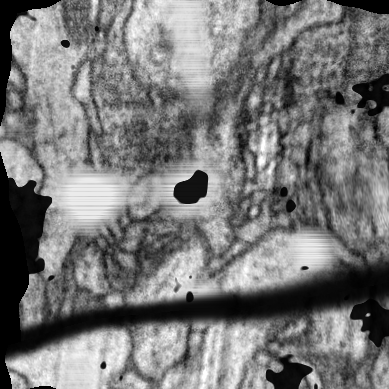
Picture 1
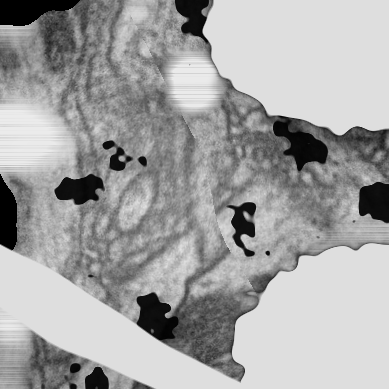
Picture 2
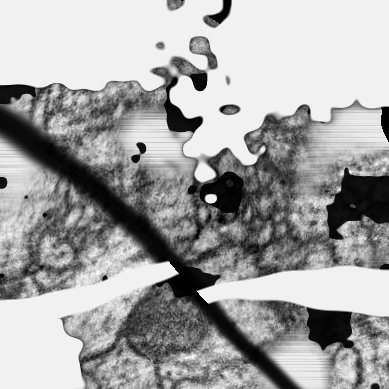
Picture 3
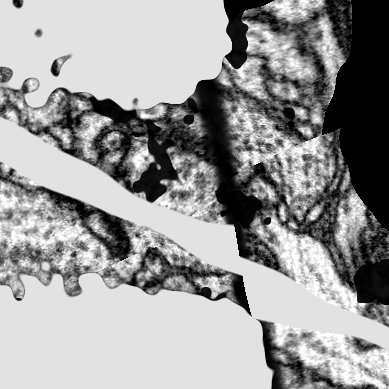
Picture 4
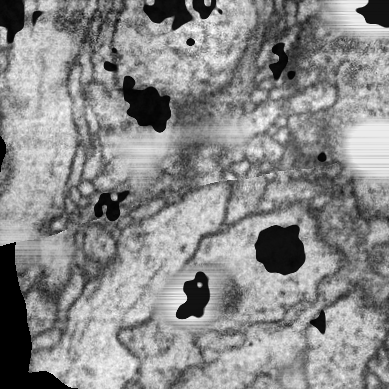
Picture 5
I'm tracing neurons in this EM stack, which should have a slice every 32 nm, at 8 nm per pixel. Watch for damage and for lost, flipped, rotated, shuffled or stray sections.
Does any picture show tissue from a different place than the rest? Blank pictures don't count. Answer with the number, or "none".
4

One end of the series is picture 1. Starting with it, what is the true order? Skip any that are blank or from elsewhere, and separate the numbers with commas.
1, 2, 3, 5

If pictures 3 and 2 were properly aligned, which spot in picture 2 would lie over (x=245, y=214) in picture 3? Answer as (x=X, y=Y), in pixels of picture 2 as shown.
(x=273, y=157)

